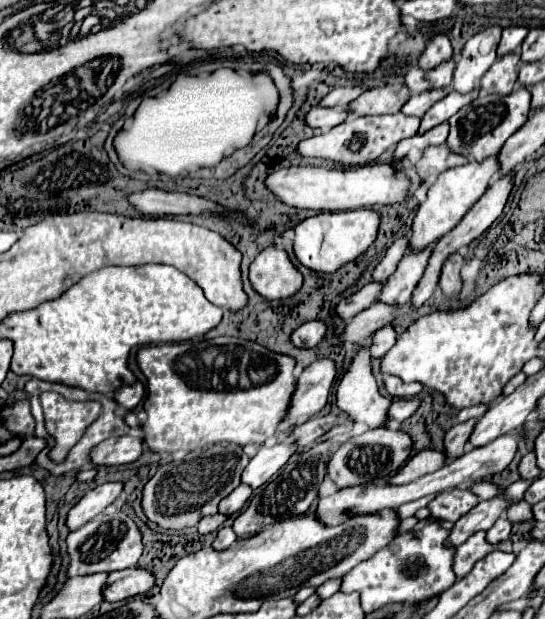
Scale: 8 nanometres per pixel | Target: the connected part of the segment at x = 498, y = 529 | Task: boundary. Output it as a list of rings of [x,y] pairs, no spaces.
[[[499,517],[499,521],[495,521],[495,525],[487,531],[487,541],[497,543],[497,541],[503,541],[503,539],[509,539],[511,527],[513,527],[511,521],[507,521],[505,517]]]

